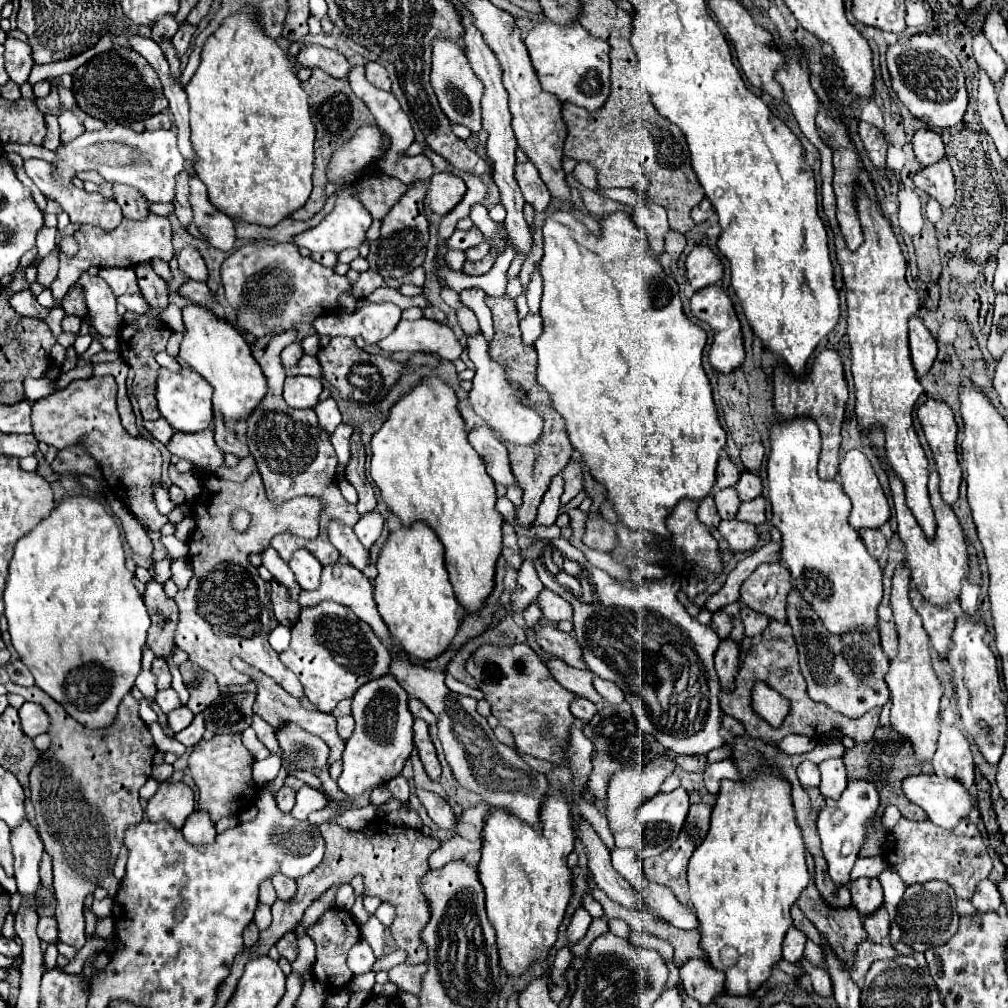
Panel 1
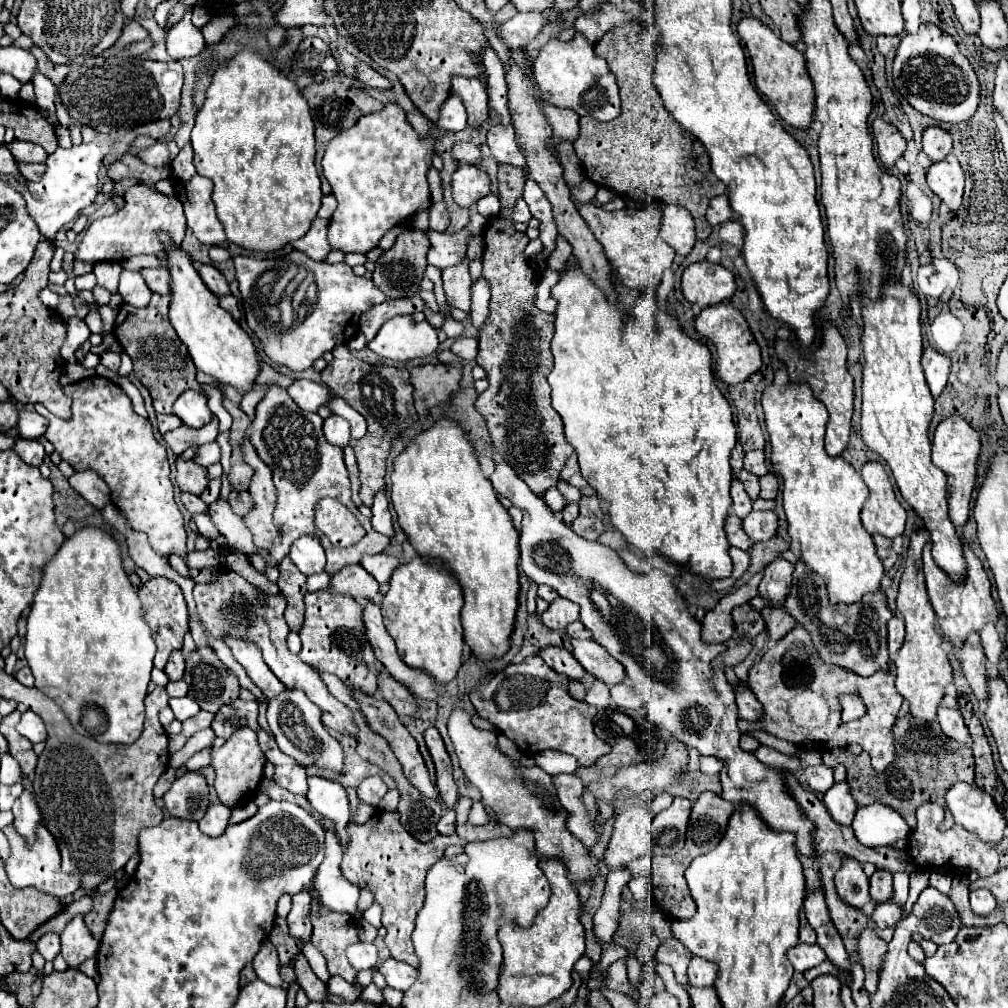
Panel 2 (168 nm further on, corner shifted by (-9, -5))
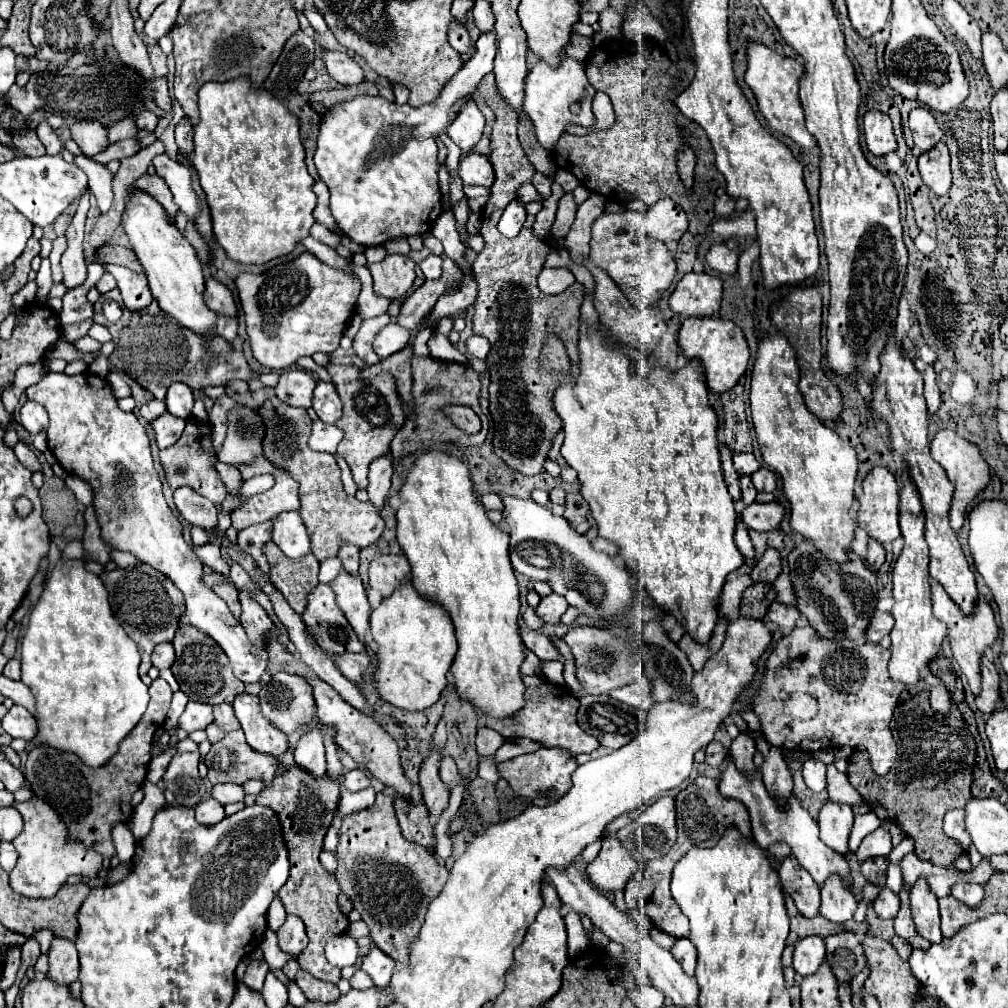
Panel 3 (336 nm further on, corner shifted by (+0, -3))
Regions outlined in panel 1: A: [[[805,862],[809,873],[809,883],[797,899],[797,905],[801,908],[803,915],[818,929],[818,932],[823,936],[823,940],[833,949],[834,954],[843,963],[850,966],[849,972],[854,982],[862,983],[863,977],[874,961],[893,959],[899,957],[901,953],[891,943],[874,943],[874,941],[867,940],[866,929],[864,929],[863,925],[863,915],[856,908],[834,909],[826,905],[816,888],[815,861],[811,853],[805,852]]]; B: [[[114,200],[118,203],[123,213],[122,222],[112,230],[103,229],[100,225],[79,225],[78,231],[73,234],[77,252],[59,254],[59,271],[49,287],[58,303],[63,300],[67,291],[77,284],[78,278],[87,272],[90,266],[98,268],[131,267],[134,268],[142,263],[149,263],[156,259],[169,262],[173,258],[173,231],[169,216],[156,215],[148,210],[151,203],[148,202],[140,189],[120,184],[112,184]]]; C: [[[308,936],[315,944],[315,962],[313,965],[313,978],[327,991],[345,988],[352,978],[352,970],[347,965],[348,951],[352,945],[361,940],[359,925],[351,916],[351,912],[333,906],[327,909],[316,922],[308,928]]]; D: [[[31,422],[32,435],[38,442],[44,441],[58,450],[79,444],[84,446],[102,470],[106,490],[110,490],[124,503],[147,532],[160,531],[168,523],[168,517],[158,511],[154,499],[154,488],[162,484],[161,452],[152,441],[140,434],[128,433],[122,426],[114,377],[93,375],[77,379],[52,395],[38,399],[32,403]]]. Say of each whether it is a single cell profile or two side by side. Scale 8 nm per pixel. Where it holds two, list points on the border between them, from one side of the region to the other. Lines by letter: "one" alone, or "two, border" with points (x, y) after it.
A: two, border (867, 940), (864, 940), (856, 948), (852, 963), (849, 965)
B: two, border (149, 212), (140, 219), (123, 216)
C: one
D: one

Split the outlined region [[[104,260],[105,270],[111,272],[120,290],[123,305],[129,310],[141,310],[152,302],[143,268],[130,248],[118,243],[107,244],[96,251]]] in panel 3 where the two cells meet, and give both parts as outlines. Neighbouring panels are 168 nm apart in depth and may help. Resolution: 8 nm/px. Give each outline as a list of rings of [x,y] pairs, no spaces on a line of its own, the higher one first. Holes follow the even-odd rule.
[[[105,243],[105,246],[99,248],[96,253],[104,260],[105,265],[124,266],[133,270],[133,272],[143,273],[143,268],[138,262],[138,258],[135,258],[134,252],[126,246],[121,246],[118,243]]]
[[[105,265],[111,272],[120,290],[123,305],[129,310],[141,310],[152,302],[153,296],[147,285],[144,273],[133,272],[130,268],[118,265]]]

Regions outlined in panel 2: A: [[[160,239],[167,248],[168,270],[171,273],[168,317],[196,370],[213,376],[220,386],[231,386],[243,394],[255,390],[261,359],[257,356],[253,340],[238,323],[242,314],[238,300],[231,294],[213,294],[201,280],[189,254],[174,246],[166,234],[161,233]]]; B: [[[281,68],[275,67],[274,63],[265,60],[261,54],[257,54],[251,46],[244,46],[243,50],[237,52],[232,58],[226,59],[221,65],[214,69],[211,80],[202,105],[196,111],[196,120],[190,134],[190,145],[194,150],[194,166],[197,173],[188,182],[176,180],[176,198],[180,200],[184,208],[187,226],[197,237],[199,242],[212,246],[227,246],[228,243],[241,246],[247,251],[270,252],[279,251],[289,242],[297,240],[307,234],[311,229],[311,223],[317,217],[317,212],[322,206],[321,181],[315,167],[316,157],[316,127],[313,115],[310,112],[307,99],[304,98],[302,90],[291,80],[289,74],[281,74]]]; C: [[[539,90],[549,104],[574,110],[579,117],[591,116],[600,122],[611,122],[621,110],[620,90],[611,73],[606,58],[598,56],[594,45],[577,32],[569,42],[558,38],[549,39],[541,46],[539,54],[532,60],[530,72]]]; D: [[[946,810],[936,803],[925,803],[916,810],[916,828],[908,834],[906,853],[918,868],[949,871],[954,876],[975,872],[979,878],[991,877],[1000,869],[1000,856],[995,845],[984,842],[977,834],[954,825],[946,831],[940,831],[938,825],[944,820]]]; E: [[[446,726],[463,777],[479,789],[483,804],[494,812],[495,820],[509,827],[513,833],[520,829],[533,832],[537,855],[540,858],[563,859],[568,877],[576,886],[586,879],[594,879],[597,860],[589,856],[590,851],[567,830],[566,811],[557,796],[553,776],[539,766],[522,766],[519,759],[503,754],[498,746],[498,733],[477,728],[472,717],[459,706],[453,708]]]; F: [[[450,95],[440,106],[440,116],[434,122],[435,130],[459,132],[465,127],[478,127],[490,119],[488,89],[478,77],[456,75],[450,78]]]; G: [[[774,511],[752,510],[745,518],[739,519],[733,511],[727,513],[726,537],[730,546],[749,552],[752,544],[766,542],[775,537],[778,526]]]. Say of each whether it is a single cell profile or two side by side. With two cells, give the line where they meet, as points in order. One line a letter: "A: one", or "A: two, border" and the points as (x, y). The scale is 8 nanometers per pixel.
A: two, border (216, 296), (217, 303), (238, 321)
B: two, border (197, 173), (206, 177), (212, 184), (211, 199), (228, 242)
C: one
D: one
E: one
F: two, border (450, 95), (455, 94), (459, 98), (464, 107), (468, 124)
G: two, border (742, 519), (741, 528), (752, 543)

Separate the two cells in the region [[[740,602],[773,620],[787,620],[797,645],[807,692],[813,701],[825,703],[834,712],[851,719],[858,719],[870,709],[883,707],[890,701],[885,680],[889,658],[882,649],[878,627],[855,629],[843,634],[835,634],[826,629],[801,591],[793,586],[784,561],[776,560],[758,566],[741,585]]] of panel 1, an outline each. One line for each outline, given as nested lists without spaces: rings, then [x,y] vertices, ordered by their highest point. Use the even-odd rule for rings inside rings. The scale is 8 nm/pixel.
[[[776,560],[758,566],[741,585],[740,602],[773,620],[787,620],[786,599],[793,586],[786,563]]]
[[[795,586],[788,593],[786,611],[787,622],[792,628],[798,649],[801,673],[813,701],[825,703],[834,712],[851,719],[858,719],[870,709],[883,707],[890,701],[885,680],[889,658],[882,649],[877,626],[843,634],[832,633]]]

